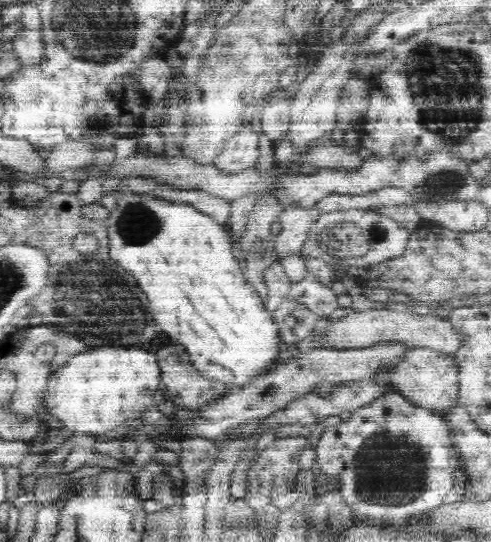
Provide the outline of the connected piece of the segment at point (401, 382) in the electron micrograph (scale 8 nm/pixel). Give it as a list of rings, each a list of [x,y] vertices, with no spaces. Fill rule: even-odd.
[[[406,347],[400,358],[387,370],[385,384],[389,390],[400,393],[408,402],[445,413],[457,398],[457,368],[453,358],[444,353],[422,347]]]

